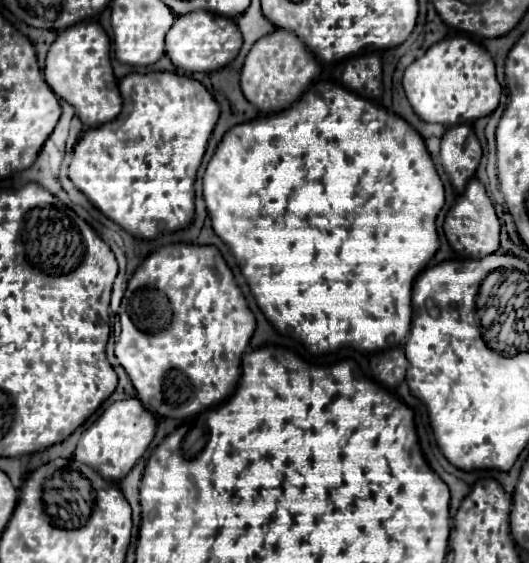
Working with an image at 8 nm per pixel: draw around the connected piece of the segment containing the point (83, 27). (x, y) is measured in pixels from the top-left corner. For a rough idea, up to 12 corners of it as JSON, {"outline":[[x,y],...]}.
{"outline":[[97,21],[59,33],[45,81],[87,127],[121,95]]}

